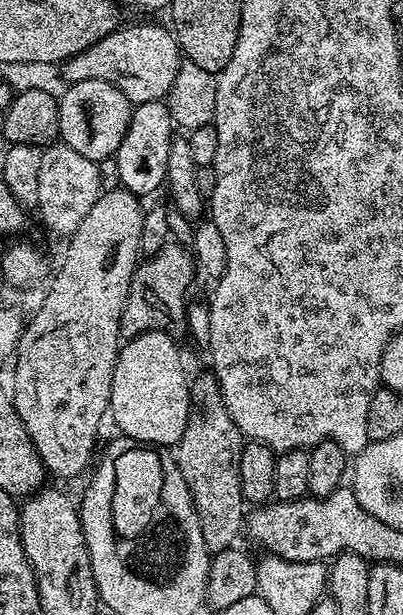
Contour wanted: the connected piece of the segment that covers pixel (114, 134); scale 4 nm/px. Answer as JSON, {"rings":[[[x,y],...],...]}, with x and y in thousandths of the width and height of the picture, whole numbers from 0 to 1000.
{"rings":[[[213,130],[166,140],[156,156],[151,150],[144,164],[146,228],[181,237],[181,244],[191,244],[191,250],[211,250],[211,257],[238,263],[273,262],[283,255],[285,246],[300,237],[300,224],[310,224],[310,211],[320,211],[330,171],[323,163],[310,159],[310,153],[300,153],[300,146],[290,146],[290,140],[258,130]]]}

